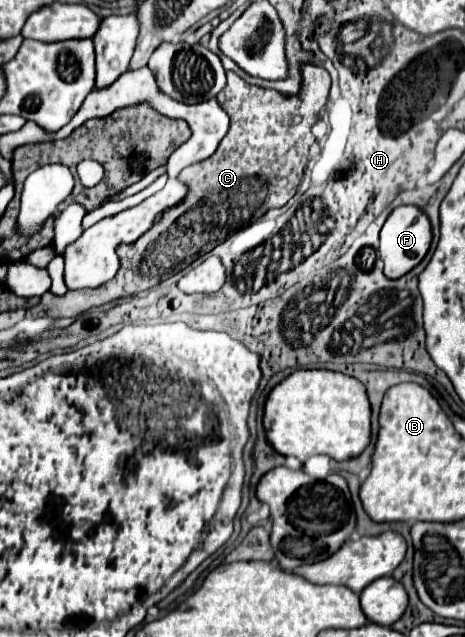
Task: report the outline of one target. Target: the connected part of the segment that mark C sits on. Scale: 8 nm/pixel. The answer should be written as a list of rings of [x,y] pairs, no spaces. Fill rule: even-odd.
[[[303,65],[301,71],[303,89],[297,97],[283,97],[273,89],[249,87],[241,77],[229,71],[227,85],[217,95],[231,119],[229,133],[209,159],[181,171],[181,181],[189,185],[189,193],[183,203],[165,211],[153,229],[147,231],[137,243],[119,247],[121,267],[111,281],[97,289],[67,291],[63,297],[45,293],[39,303],[41,313],[51,317],[77,317],[91,307],[151,289],[165,277],[185,269],[185,261],[189,267],[197,257],[201,257],[201,247],[205,255],[223,243],[233,229],[243,229],[241,225],[247,227],[269,209],[287,205],[297,193],[307,167],[309,149],[315,143],[311,127],[319,119],[331,87],[331,77],[323,67]]]

